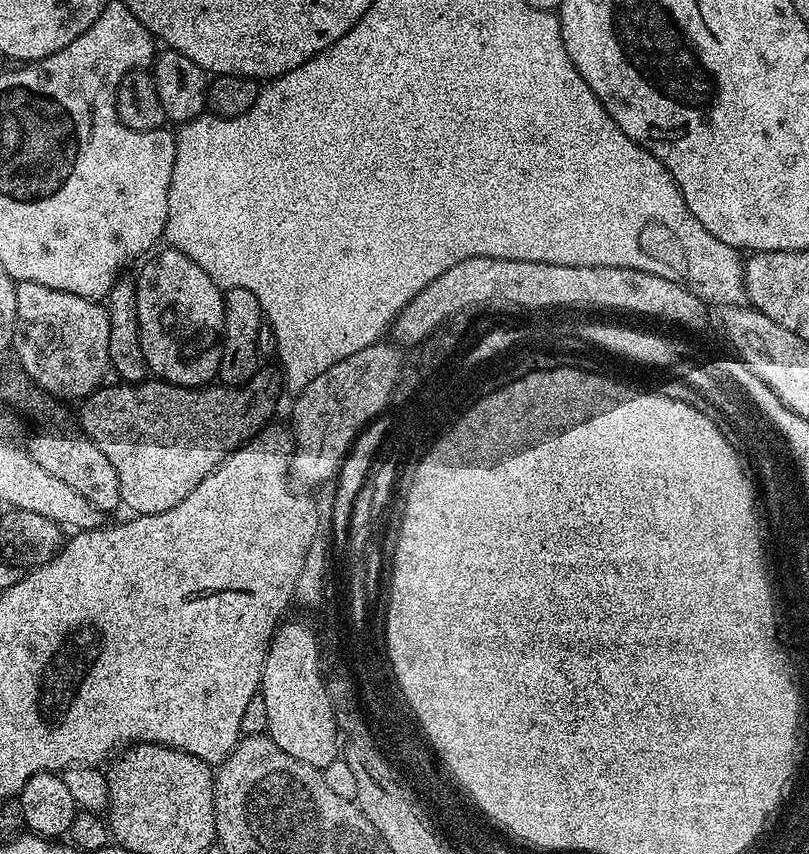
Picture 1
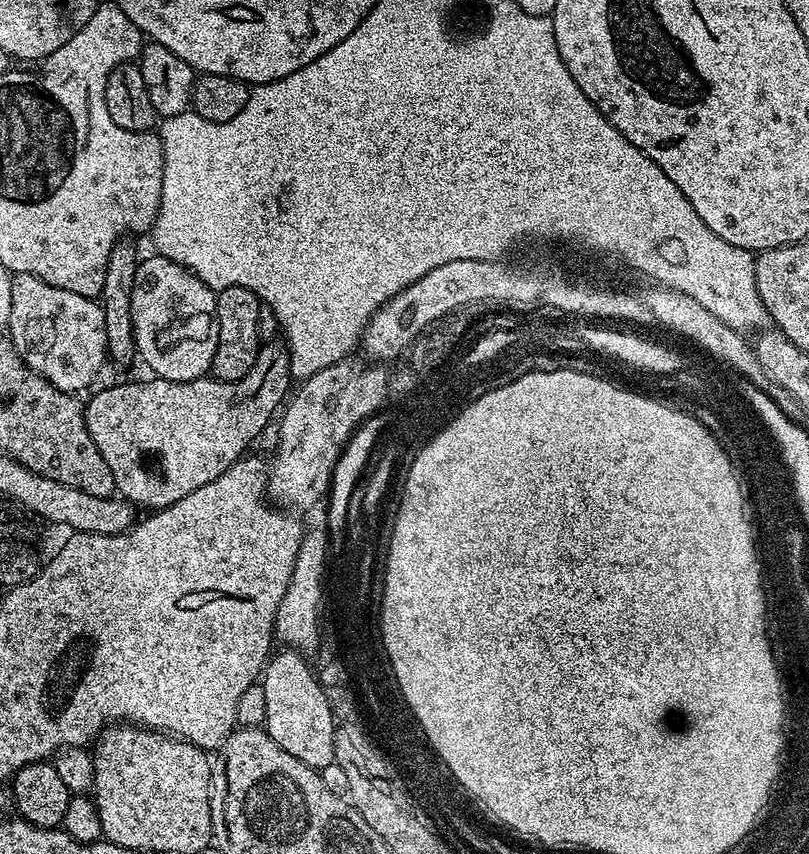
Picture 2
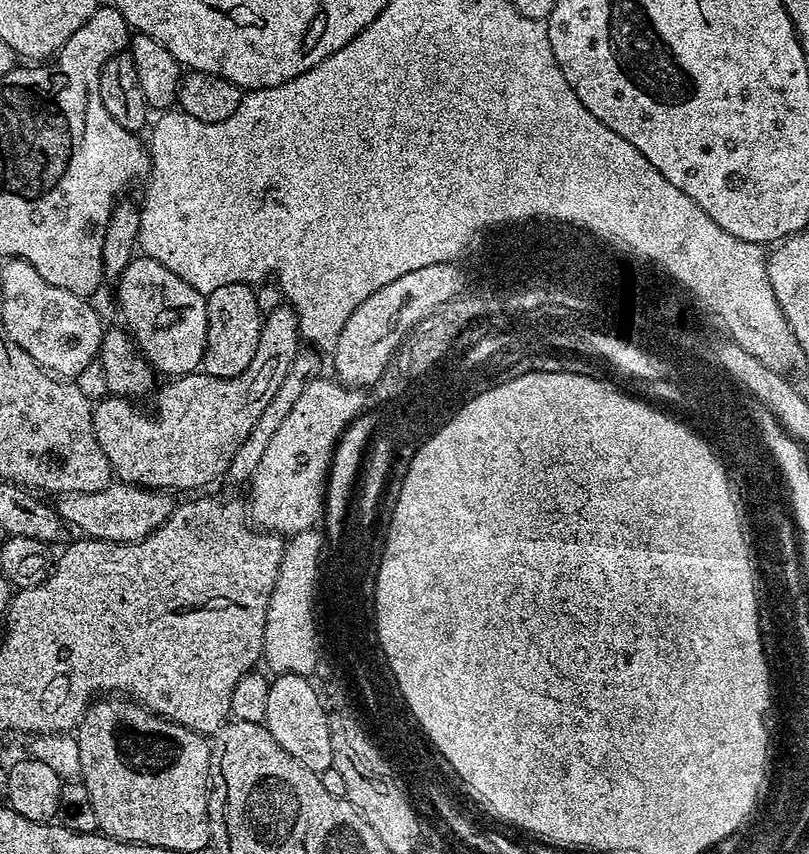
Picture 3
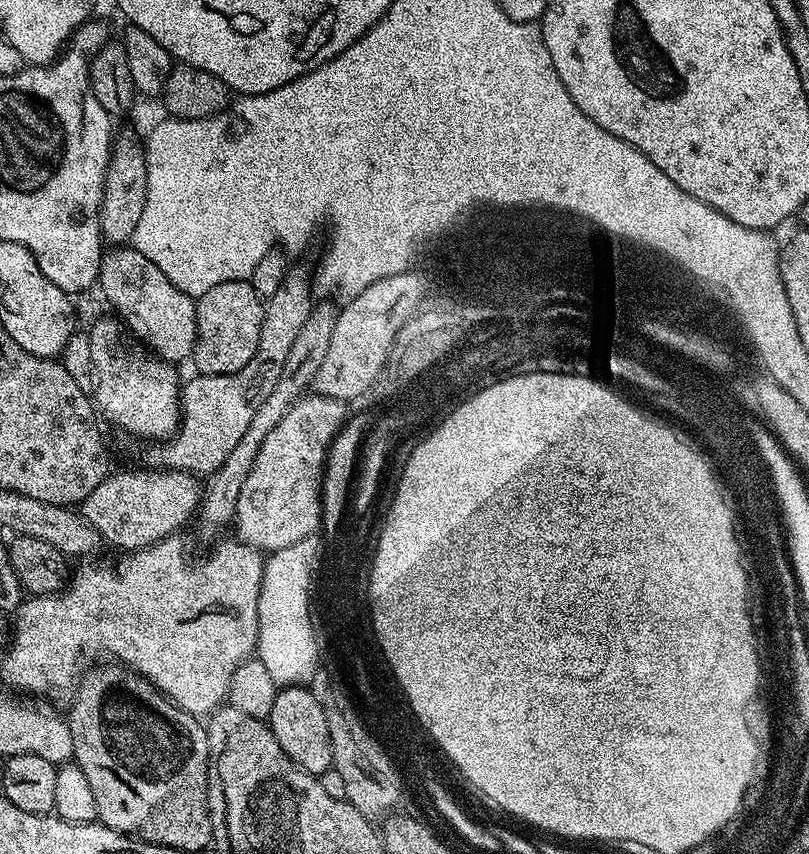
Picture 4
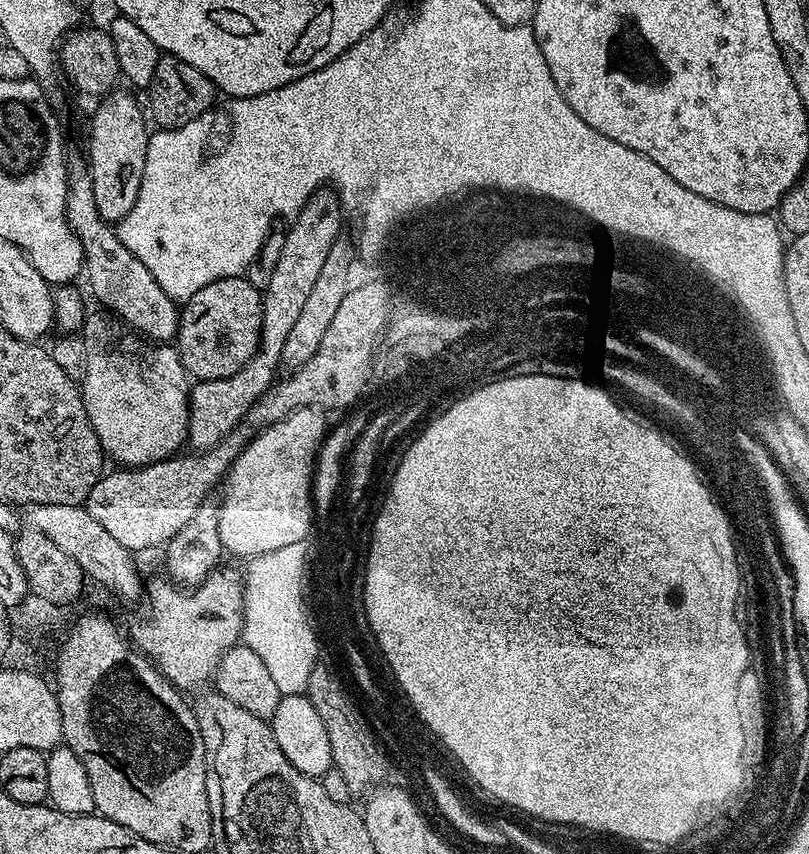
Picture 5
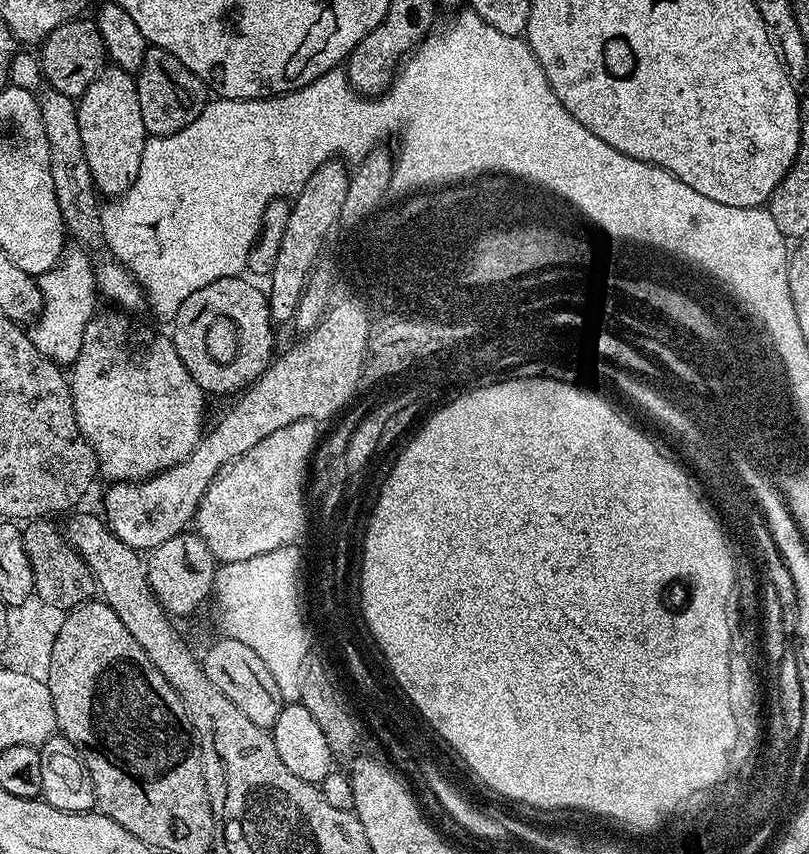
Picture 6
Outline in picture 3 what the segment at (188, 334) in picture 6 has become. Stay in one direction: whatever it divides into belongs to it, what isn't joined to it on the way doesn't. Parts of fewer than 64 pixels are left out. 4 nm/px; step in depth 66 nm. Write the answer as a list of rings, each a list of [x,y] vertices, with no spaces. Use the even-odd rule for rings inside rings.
[[[231,284],[218,286],[218,290],[207,293],[208,337],[202,371],[207,376],[234,378],[250,366],[254,350],[258,350],[258,338],[262,315],[256,301],[256,293],[251,284]]]

